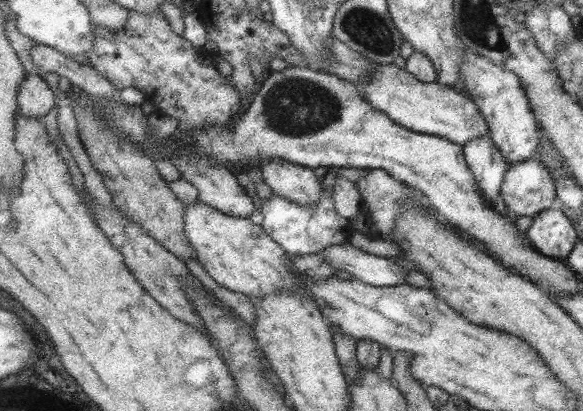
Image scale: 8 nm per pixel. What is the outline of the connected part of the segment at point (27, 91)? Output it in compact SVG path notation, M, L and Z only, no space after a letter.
M40 74L24 77L18 99L20 112L28 118L42 119L56 106L54 91Z

